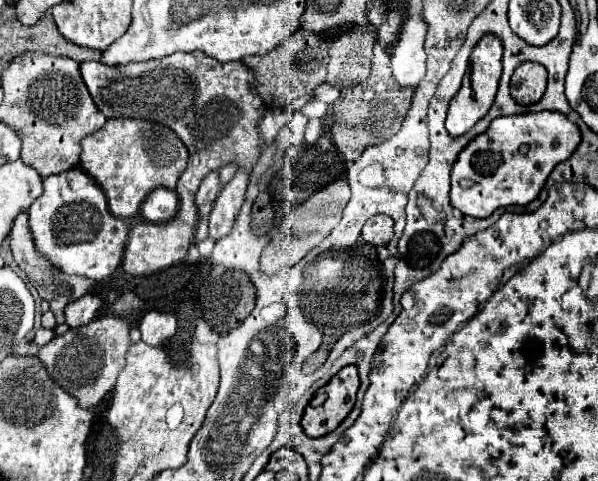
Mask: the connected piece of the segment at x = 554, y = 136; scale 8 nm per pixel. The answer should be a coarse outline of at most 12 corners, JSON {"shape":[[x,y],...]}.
{"shape":[[496,118],[452,168],[450,202],[488,218],[532,202],[580,130]]}

